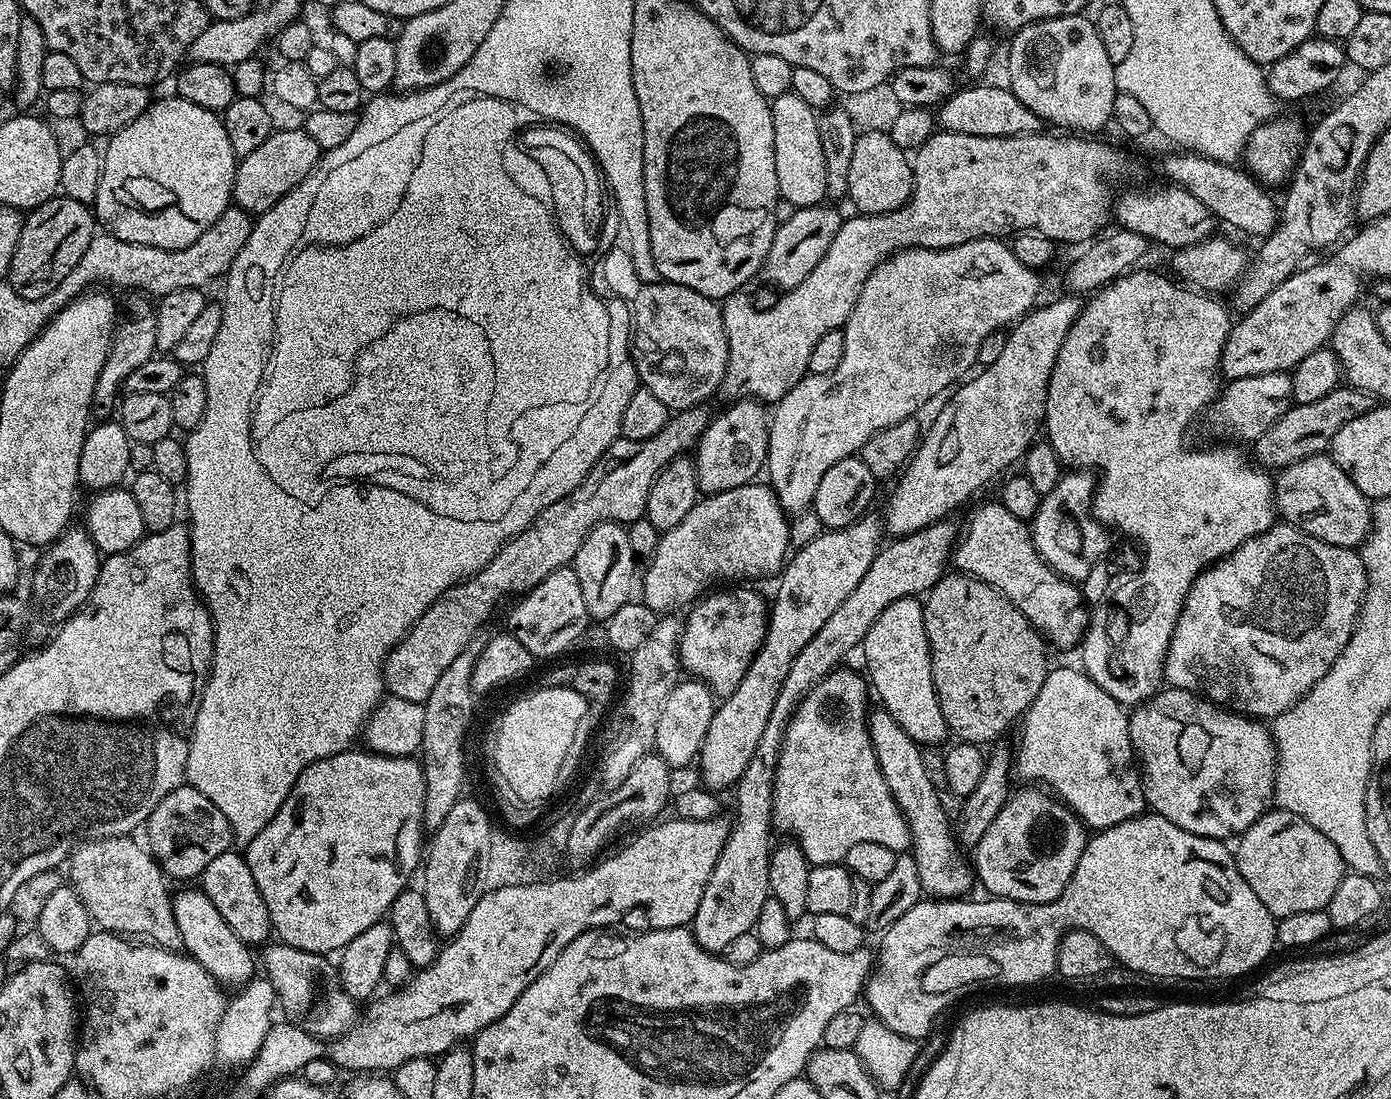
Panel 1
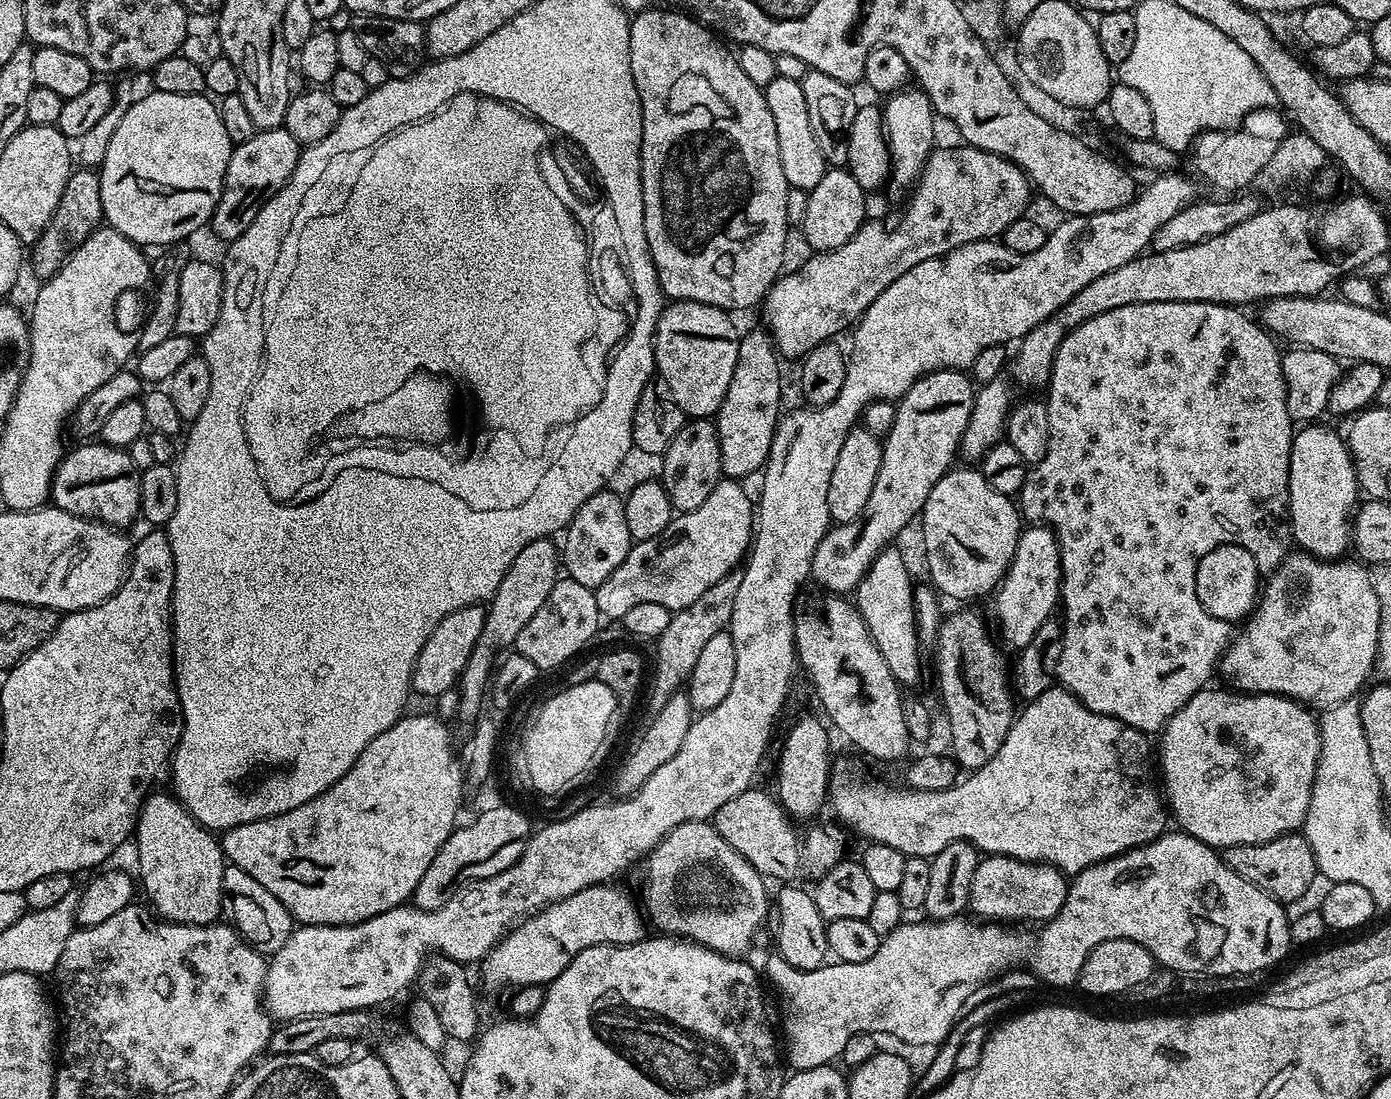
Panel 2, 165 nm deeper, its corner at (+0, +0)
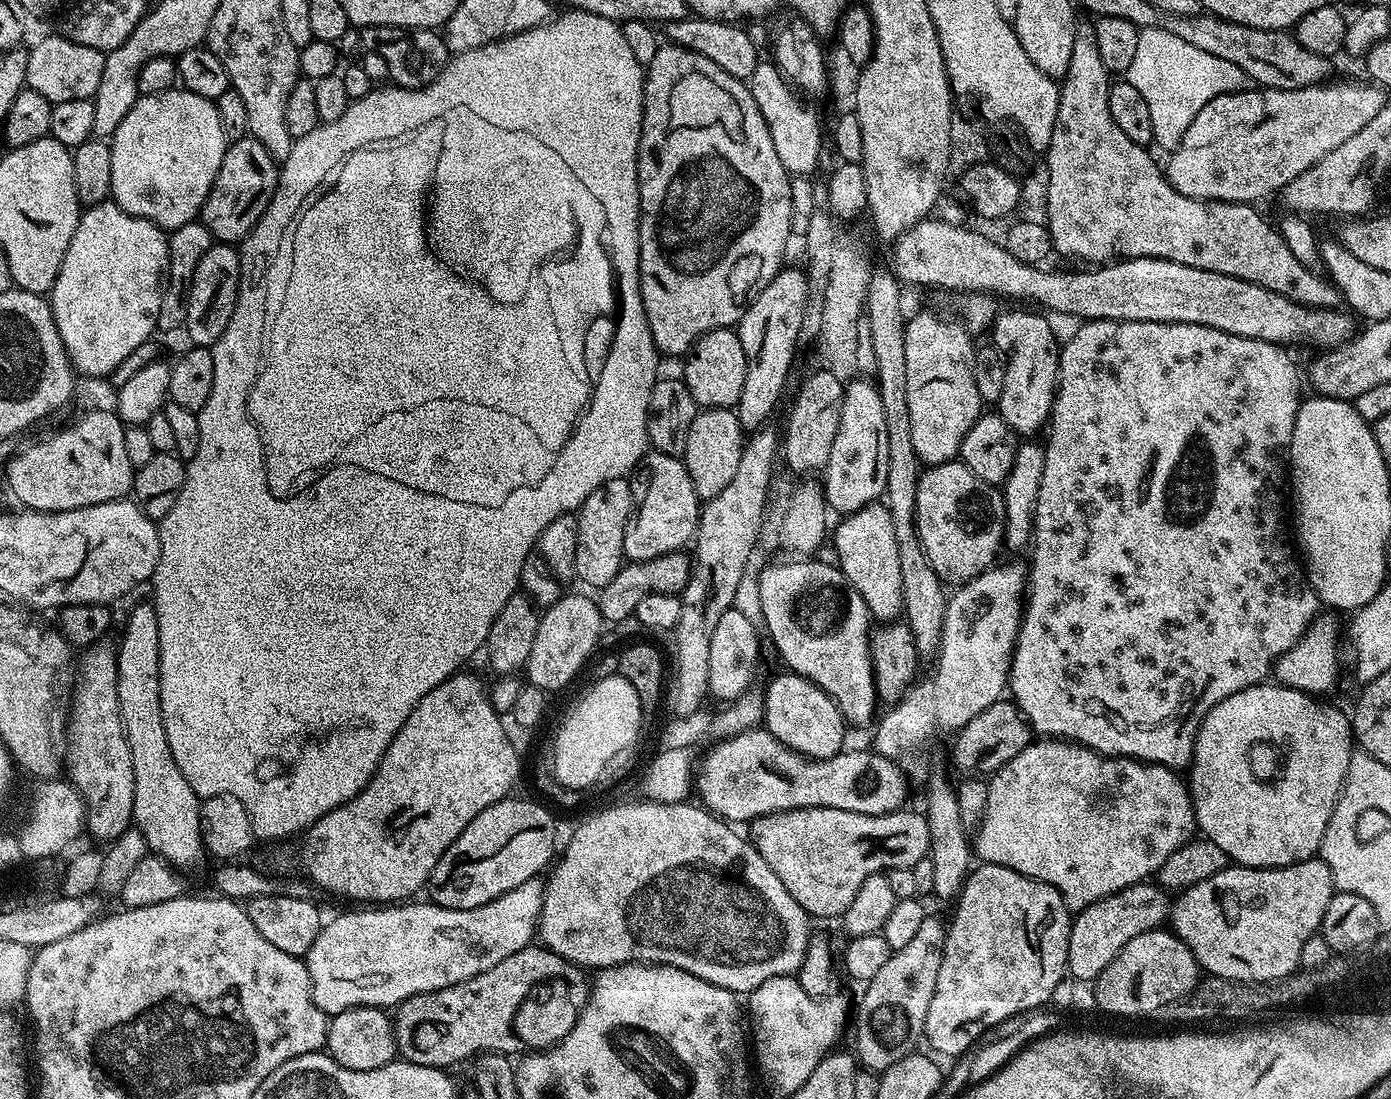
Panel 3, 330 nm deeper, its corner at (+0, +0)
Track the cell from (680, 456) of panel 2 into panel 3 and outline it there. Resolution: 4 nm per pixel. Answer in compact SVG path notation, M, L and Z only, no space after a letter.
M700 408L697 411L694 422L690 422L690 434L686 434L686 450L682 459L701 501L707 502L726 490L726 485L733 480L738 470L745 439L746 430L733 409Z

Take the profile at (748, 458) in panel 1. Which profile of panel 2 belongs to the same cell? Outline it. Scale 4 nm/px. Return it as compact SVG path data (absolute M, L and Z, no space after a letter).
M763 327L744 332L738 346L738 362L734 378L726 389L726 398L714 417L720 443L720 471L728 478L744 478L761 471L768 463L770 446L781 419L780 363L778 349Z

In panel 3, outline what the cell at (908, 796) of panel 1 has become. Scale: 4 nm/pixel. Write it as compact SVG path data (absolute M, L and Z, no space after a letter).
M796 558L793 559L796 560L793 564L768 564L761 570L756 592L760 595L759 619L762 621L763 631L766 636L768 631L777 654L784 659L783 667L789 672L805 676L823 692L830 694L830 698L849 725L868 723L871 725L877 715L878 697L869 652L868 607L866 602L862 602L862 594L854 590L854 586L841 574L835 563L823 564L820 560L812 559L816 558Z

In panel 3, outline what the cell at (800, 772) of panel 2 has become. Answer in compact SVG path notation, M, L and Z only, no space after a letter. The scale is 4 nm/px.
M780 670L780 673L769 682L764 693L763 727L768 729L778 742L787 748L808 757L809 760L825 760L837 756L845 747L844 728L846 721L838 706L814 682L796 672Z

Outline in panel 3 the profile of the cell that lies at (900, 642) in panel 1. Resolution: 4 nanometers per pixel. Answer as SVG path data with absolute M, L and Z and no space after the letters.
M883 503L867 504L862 510L847 513L844 520L836 528L835 563L840 572L862 594L862 602L866 602L869 617L876 622L892 622L904 611L904 595L902 594L902 565L898 563L898 542L894 538L894 526Z

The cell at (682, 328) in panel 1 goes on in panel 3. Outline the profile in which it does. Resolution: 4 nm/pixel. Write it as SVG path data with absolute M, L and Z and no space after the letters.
M716 328L706 333L692 345L684 362L683 382L700 408L735 409L742 385L746 383L746 354L739 335L732 328Z

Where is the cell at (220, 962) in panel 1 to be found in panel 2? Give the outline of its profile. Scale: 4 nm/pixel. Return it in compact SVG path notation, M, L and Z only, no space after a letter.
M159 791L146 797L136 821L134 844L136 840L139 887L148 895L147 903L165 921L173 924L217 923L224 906L222 878L226 867L220 841L188 813L175 795L167 796Z

